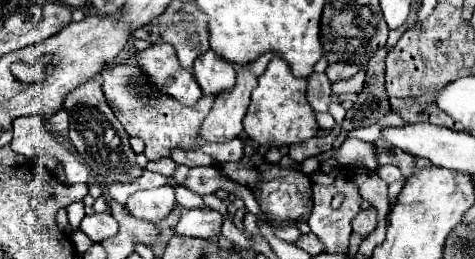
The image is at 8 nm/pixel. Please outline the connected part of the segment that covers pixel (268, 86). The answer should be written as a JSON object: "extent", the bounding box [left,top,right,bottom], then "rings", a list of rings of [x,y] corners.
{"extent":[244,57,318,147],"rings":[[[274,57],[268,63],[264,75],[258,77],[258,87],[252,91],[252,103],[244,117],[246,137],[252,139],[256,145],[266,147],[292,145],[314,137],[318,131],[318,123],[306,99],[306,85],[308,79],[292,77],[290,67],[280,57]]]}

